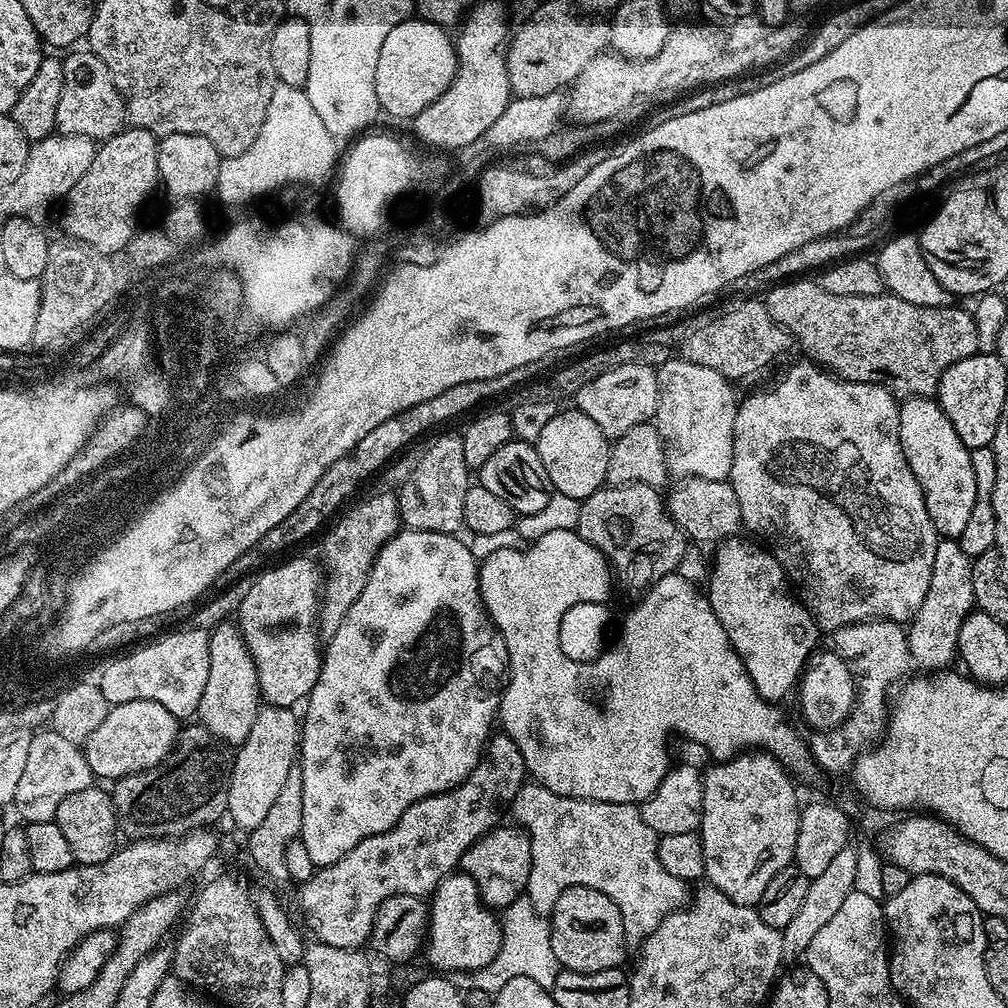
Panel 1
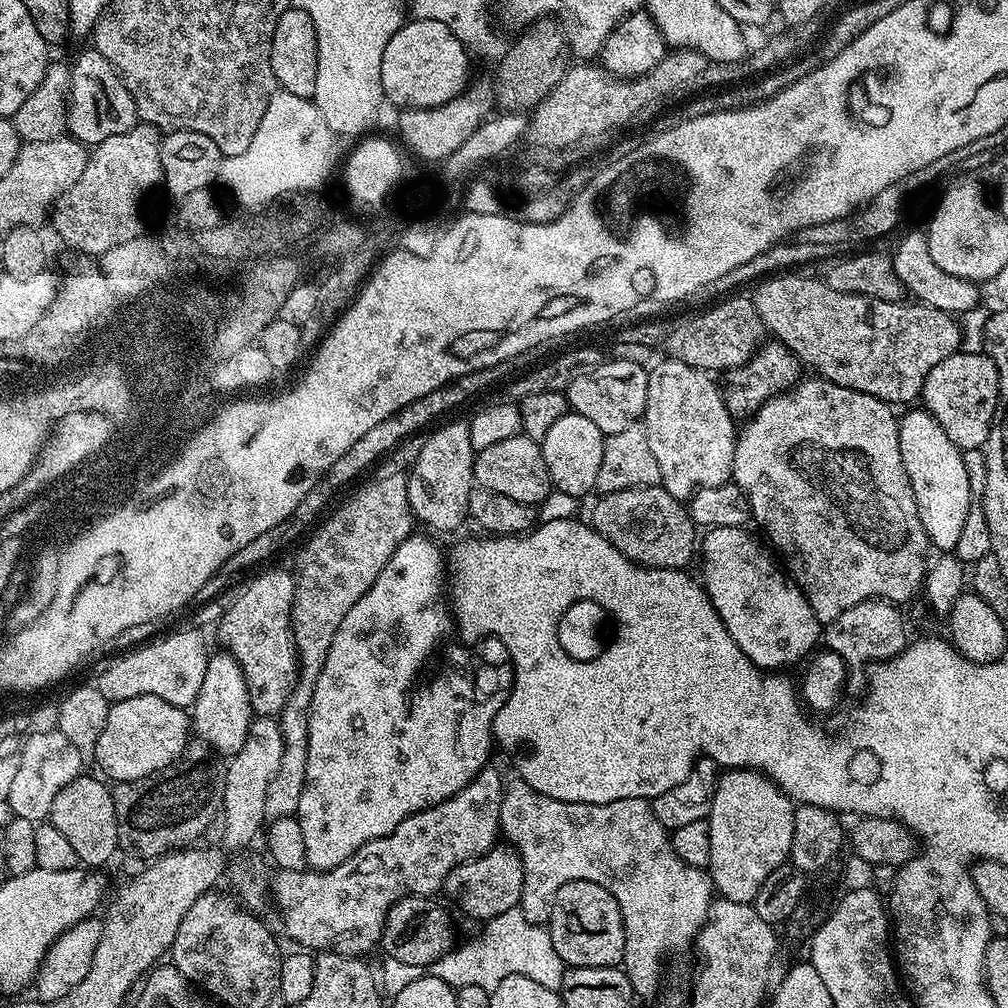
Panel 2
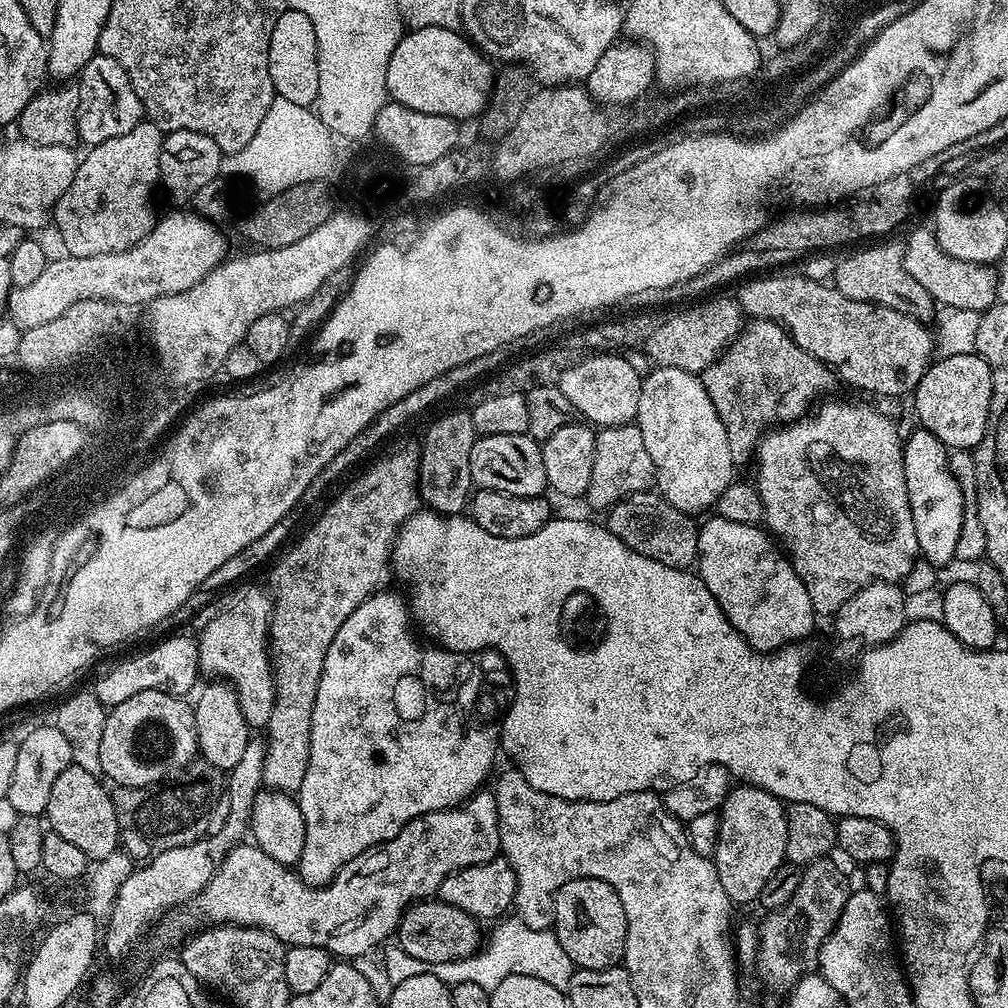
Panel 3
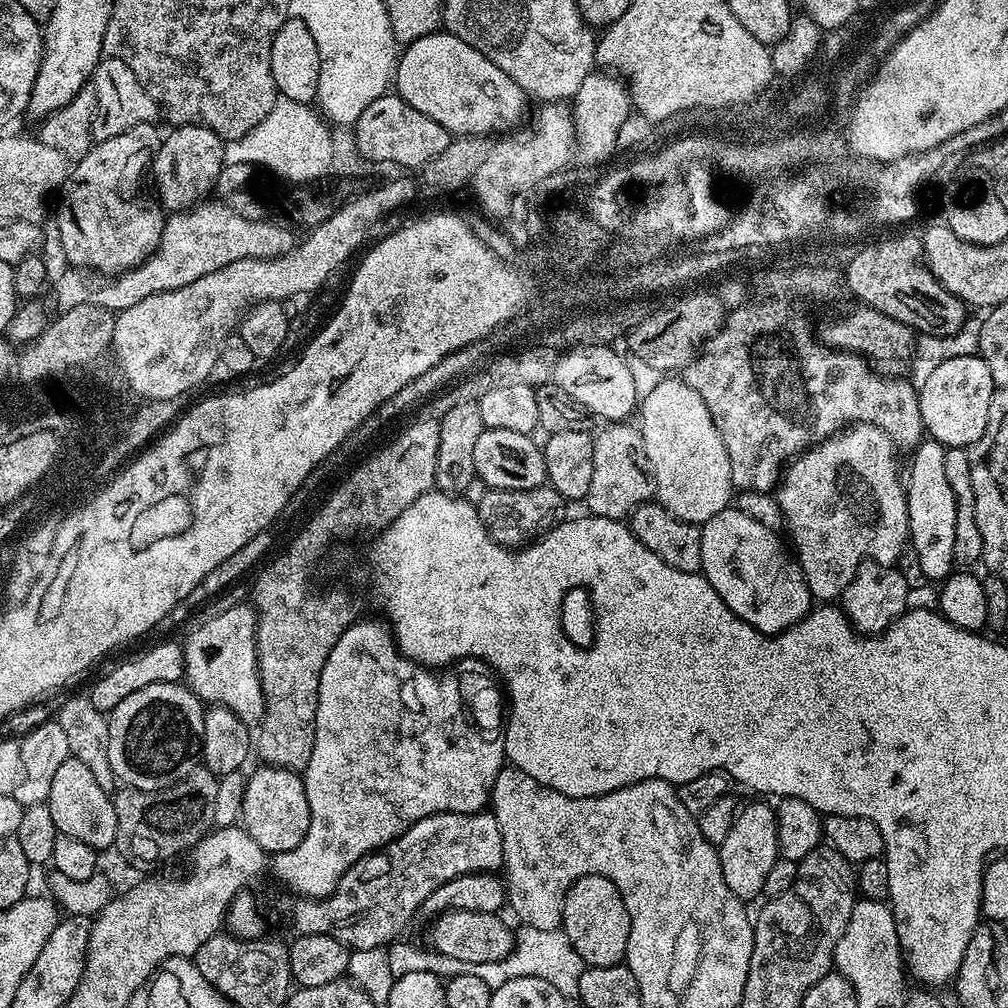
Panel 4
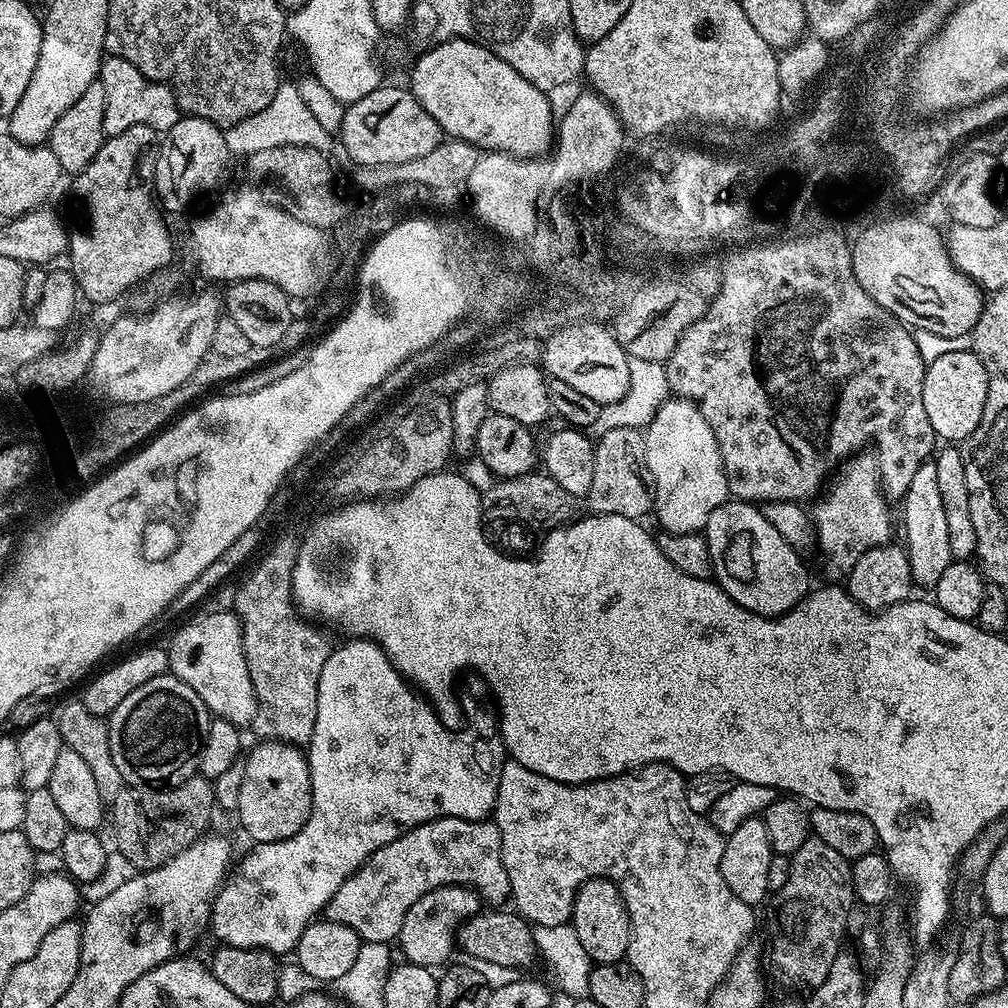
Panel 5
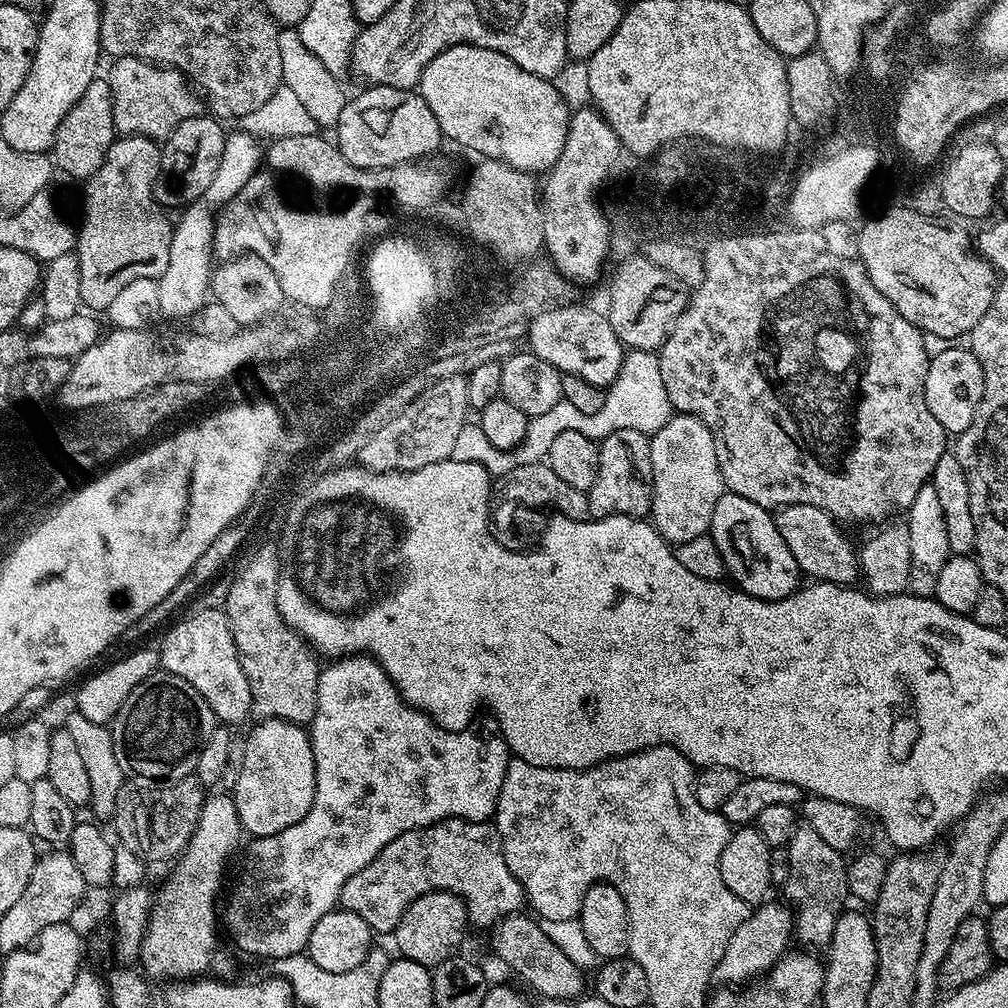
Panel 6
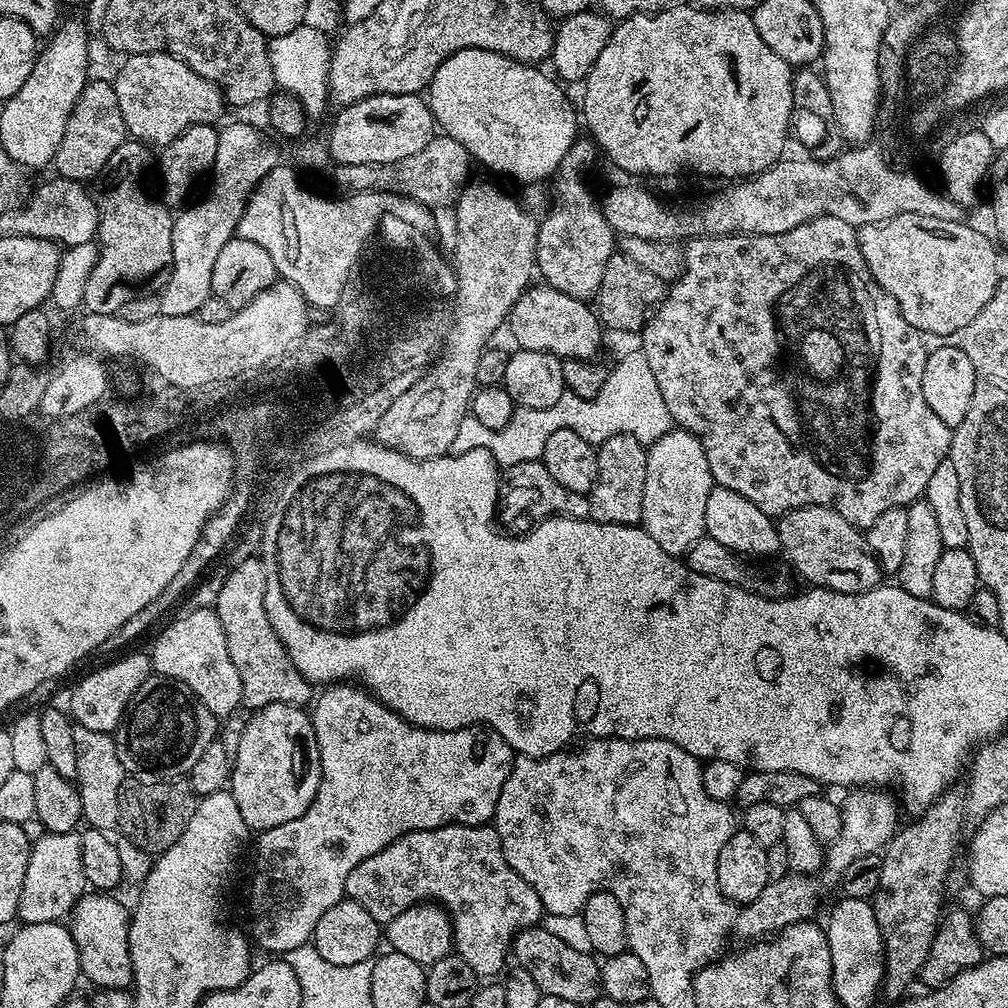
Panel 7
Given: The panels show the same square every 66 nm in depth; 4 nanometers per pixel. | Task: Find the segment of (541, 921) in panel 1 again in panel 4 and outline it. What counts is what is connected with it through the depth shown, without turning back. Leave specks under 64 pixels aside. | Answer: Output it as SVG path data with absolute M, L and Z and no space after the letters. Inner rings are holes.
M521 927L515 933L512 953L506 958L495 960L489 964L477 964L474 970L482 982L491 984L493 988L502 986L502 982L510 982L510 978L542 978L555 986L564 996L578 997L578 978L582 978L586 967L582 958L578 958L578 950L570 946L570 938L562 930L534 930Z

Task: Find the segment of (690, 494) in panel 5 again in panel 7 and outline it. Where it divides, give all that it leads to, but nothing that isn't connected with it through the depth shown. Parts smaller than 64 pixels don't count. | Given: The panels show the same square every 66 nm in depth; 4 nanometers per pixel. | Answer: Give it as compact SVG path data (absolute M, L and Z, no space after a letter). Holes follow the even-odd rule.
M673 430L648 448L640 524L666 554L683 557L698 538L706 535L706 498L713 486L706 450L694 433Z

